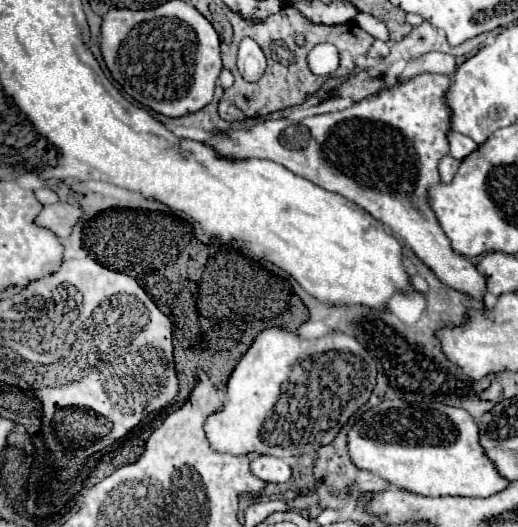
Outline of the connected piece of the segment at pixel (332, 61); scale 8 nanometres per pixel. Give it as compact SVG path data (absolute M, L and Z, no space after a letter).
M320 49L313 50L308 55L308 65L310 65L310 71L316 73L316 75L330 75L336 67L338 67L338 52Z

